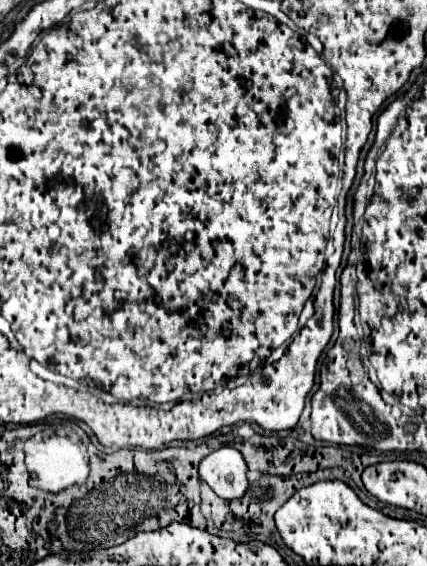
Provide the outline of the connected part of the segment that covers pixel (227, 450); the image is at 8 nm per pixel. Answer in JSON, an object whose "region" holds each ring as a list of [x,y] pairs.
{"region":[[[222,447],[206,455],[200,463],[200,475],[224,499],[238,499],[248,489],[246,463],[234,447]]]}

